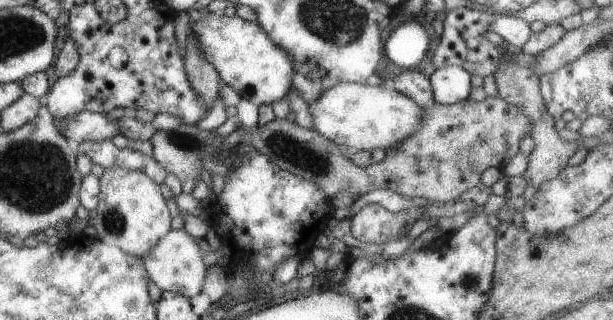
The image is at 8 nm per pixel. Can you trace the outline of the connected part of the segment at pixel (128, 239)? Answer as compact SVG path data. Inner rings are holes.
M111 167L104 169L99 181L98 203L95 217L89 224L95 228L95 239L106 245L120 248L127 254L141 257L159 237L170 228L171 216L161 195L159 185L142 170Z

